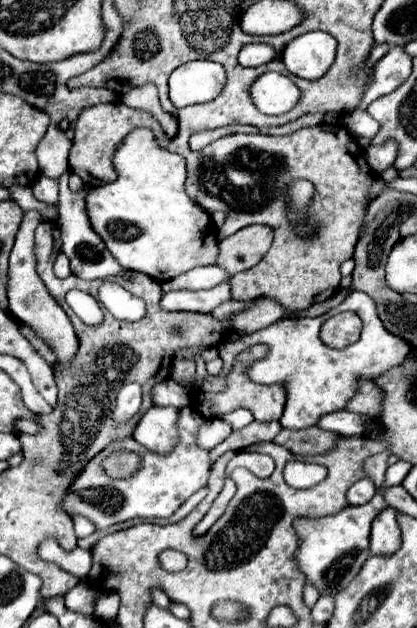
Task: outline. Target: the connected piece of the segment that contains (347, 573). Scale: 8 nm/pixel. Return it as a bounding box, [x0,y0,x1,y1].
[295,490,387,596]

